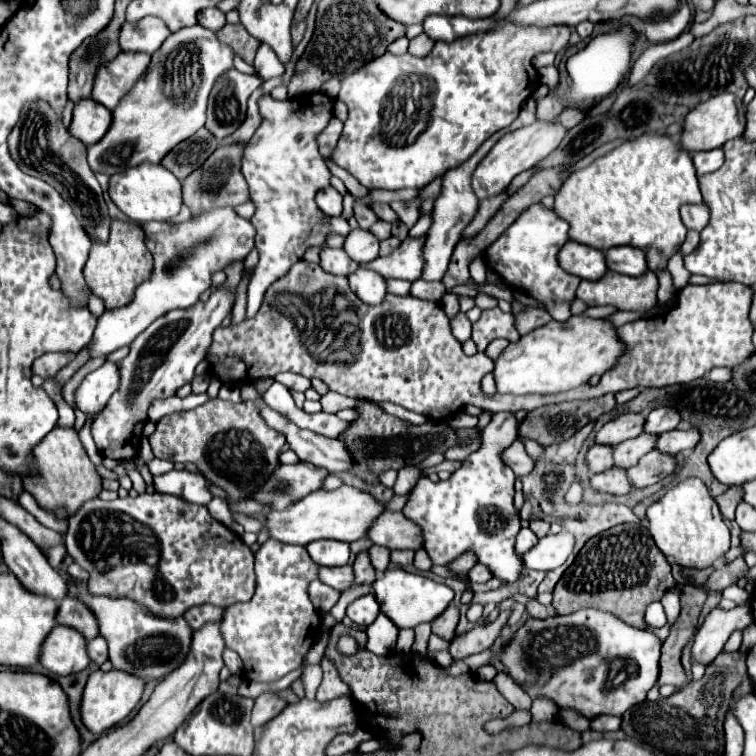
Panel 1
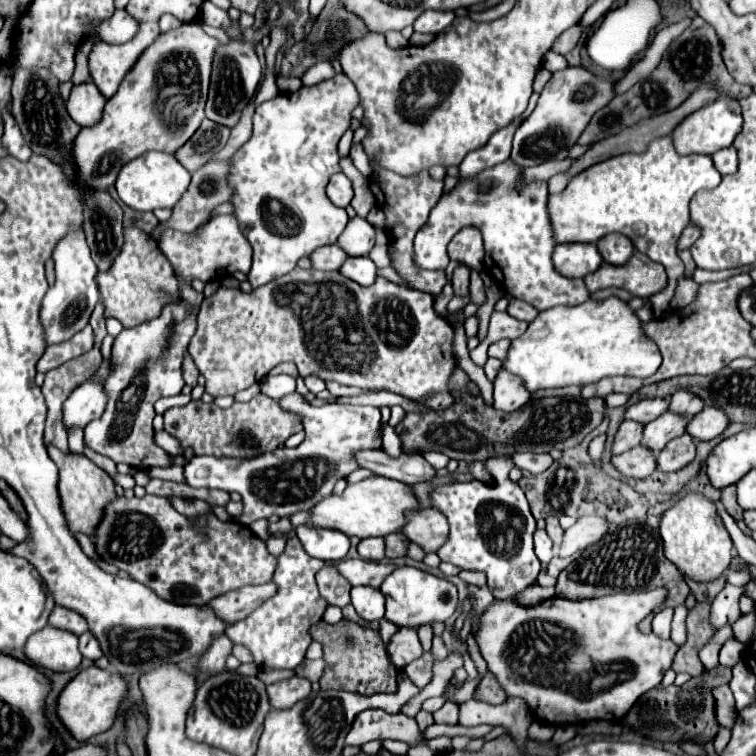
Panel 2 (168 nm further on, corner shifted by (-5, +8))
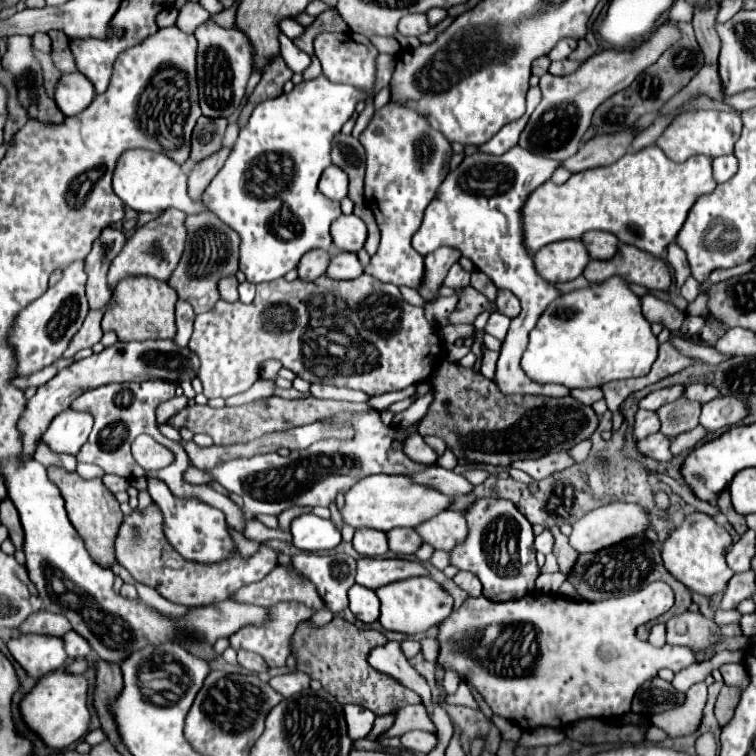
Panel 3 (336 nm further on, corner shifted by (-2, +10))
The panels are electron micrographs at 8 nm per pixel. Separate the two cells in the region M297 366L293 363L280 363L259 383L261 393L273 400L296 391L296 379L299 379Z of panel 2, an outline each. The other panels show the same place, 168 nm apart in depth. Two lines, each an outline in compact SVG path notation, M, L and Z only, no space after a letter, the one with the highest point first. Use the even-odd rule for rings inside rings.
M280 363L272 369L269 375L290 375L295 379L300 378L297 366L293 363Z
M266 375L259 383L261 393L273 400L296 391L296 379L290 375Z

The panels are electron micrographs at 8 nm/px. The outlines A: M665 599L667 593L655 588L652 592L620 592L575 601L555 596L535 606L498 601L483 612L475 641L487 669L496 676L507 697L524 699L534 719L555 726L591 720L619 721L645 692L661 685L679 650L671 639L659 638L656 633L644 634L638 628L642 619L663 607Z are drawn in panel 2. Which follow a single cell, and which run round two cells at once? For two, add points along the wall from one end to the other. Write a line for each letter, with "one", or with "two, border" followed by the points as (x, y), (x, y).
A: one

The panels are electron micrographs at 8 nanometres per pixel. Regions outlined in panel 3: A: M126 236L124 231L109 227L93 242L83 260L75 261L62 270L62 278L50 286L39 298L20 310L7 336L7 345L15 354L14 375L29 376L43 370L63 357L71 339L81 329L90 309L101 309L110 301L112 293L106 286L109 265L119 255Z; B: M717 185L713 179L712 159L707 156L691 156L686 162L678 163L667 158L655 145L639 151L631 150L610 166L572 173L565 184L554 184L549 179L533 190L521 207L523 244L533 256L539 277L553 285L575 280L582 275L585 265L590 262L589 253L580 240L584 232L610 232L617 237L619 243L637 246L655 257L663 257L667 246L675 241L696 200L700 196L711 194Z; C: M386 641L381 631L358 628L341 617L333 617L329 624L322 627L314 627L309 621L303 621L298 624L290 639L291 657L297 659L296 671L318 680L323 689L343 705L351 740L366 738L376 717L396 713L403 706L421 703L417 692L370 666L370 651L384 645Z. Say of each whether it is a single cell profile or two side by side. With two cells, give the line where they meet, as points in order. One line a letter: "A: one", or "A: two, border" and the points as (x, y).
A: two, border (82, 260), (86, 278), (85, 295), (90, 308)
B: two, border (579, 239), (569, 238), (553, 241), (540, 247), (532, 255)
C: two, border (343, 705), (345, 703), (357, 703), (369, 709), (376, 716)

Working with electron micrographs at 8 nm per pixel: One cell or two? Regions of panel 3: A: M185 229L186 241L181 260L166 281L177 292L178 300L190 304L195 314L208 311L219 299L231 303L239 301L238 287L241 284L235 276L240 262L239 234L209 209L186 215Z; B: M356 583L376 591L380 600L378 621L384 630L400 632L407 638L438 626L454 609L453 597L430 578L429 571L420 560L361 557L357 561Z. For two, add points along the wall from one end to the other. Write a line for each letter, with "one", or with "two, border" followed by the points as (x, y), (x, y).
A: two, border (234, 275), (225, 276), (217, 283), (220, 298)
B: two, border (429, 575), (393, 581), (381, 586), (376, 591)

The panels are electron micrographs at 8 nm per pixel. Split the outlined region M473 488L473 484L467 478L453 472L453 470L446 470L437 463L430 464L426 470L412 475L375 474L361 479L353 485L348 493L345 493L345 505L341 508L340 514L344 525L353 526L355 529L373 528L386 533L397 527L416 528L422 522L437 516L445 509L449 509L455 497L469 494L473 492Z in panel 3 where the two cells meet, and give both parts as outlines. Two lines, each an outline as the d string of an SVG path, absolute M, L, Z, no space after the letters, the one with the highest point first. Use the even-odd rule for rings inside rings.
M430 464L426 470L410 475L412 480L433 486L442 494L449 497L458 497L473 492L473 484L464 478L462 475L446 470L442 466Z
M375 474L361 479L344 496L345 505L340 510L344 525L355 529L373 528L385 533L397 527L416 528L422 522L449 509L454 499L433 486L415 482L410 475L386 474Z

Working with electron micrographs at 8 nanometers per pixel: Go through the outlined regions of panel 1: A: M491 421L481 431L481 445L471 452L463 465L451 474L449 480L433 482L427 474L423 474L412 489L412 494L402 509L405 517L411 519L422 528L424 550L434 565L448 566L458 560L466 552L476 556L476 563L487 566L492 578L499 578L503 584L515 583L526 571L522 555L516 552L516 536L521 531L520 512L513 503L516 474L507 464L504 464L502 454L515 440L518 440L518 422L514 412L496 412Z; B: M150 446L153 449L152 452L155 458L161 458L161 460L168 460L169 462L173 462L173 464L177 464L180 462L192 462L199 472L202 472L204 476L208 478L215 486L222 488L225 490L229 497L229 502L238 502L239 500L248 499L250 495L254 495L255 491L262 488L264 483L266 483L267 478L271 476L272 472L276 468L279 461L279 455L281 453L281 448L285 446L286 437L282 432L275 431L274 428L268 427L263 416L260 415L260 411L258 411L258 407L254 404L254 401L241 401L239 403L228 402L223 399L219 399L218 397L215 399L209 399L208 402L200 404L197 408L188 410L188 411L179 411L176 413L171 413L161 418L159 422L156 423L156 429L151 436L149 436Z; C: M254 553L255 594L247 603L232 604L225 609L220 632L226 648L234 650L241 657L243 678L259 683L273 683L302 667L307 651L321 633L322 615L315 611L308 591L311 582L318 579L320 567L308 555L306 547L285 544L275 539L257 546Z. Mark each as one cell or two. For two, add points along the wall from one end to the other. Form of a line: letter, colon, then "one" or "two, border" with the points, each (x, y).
A: one
B: one
C: one

